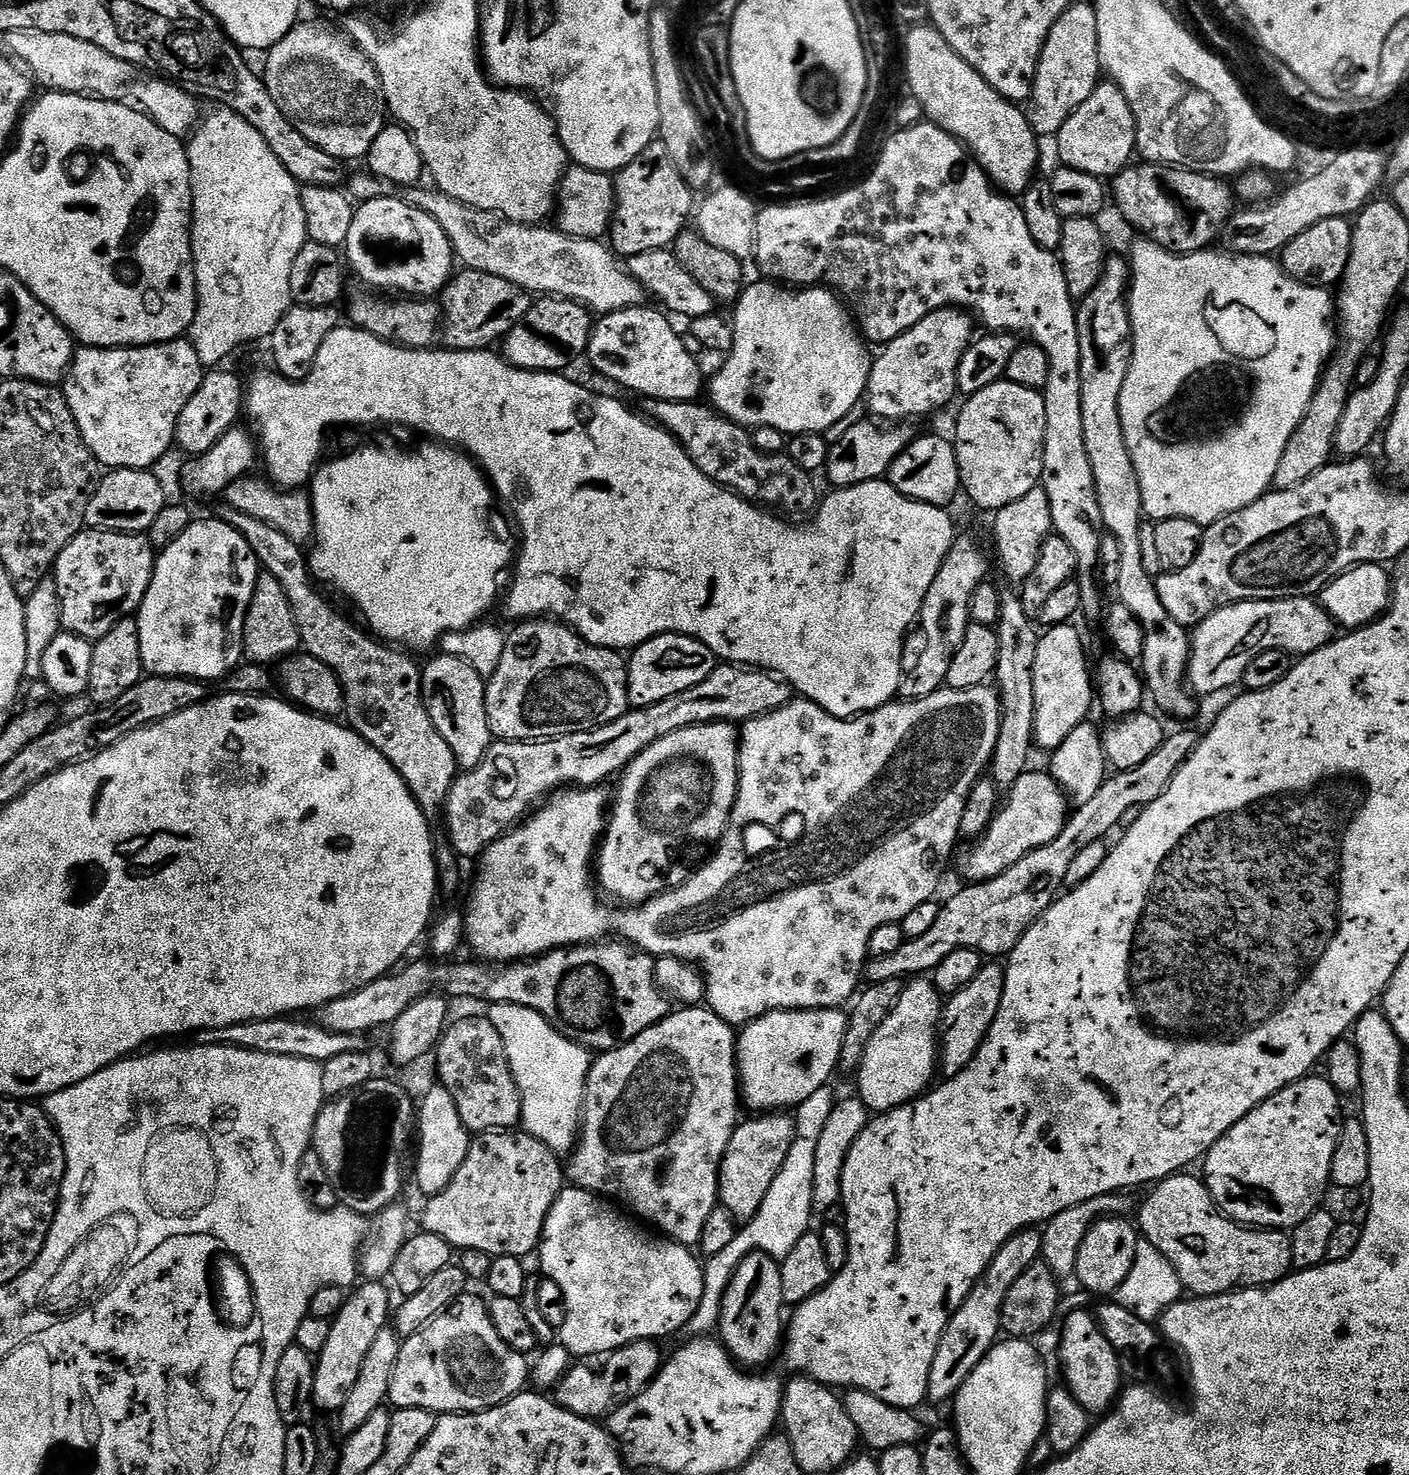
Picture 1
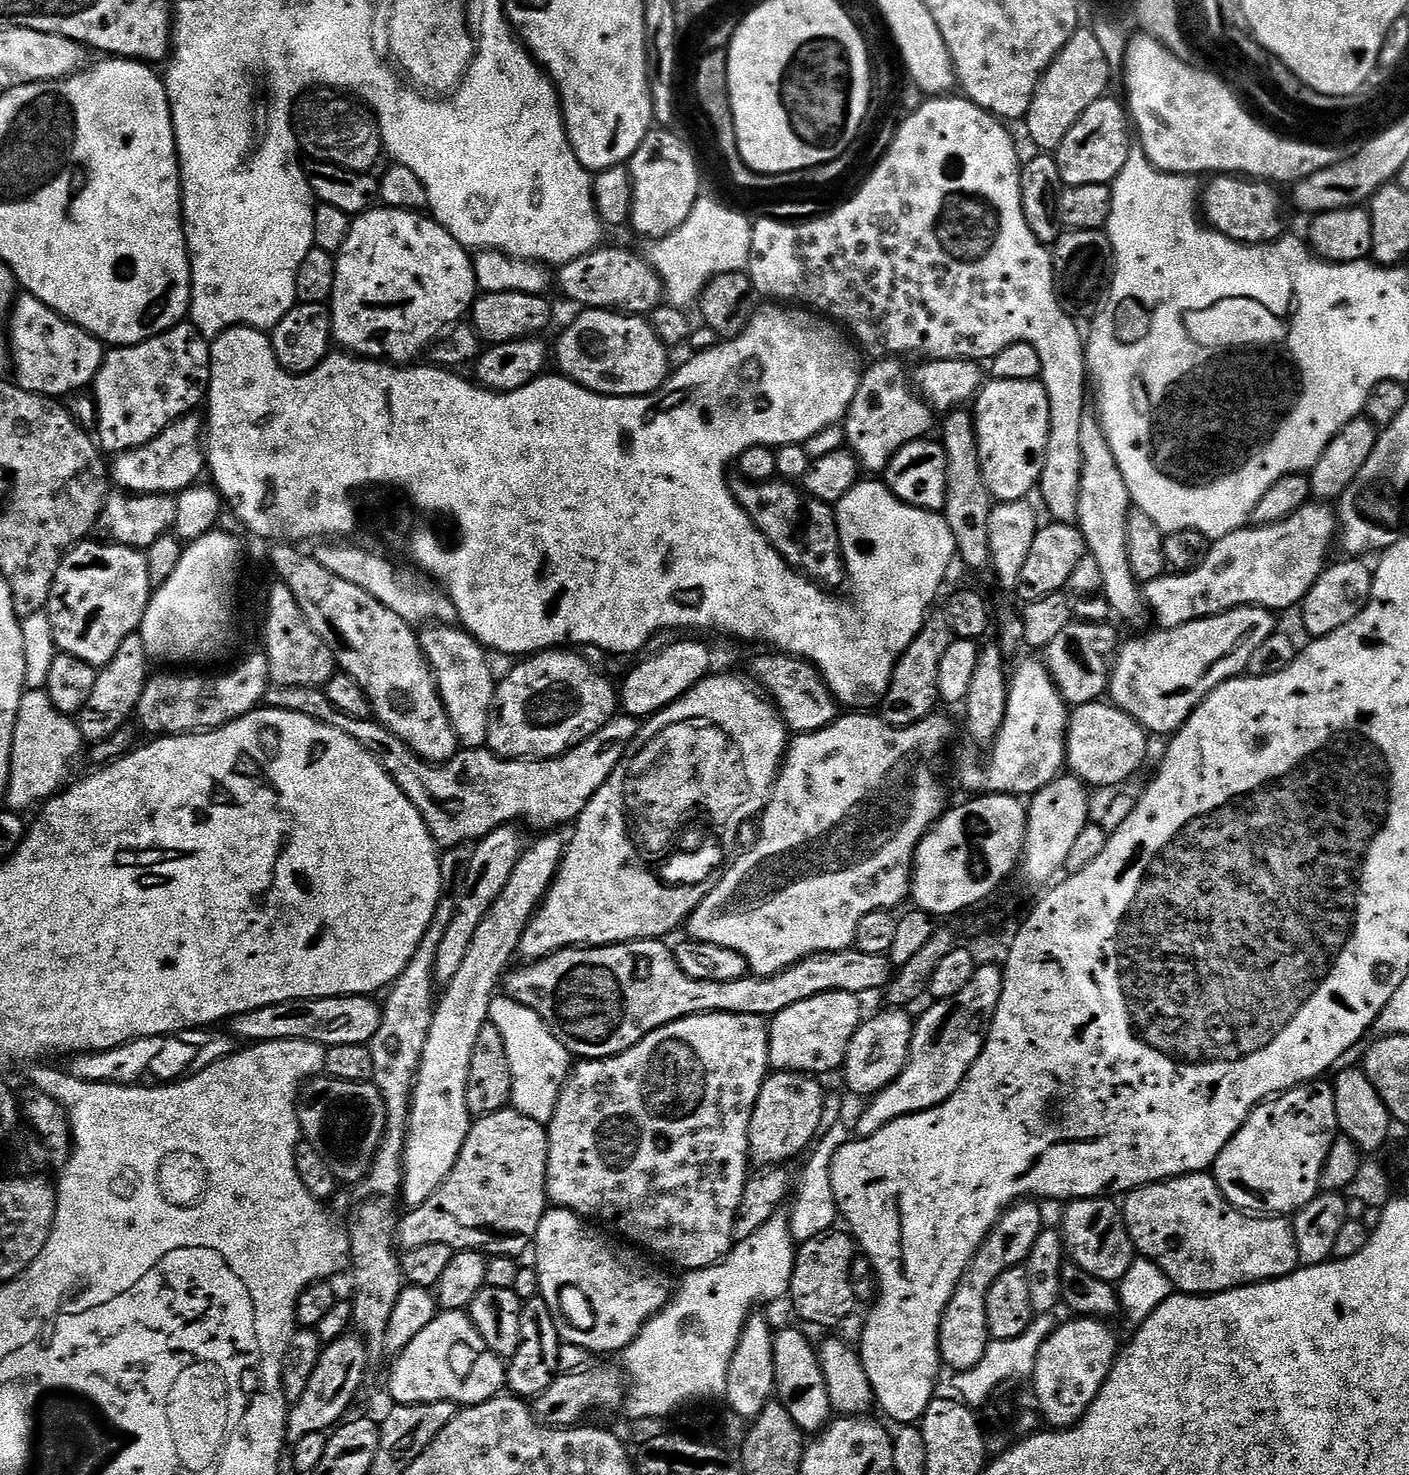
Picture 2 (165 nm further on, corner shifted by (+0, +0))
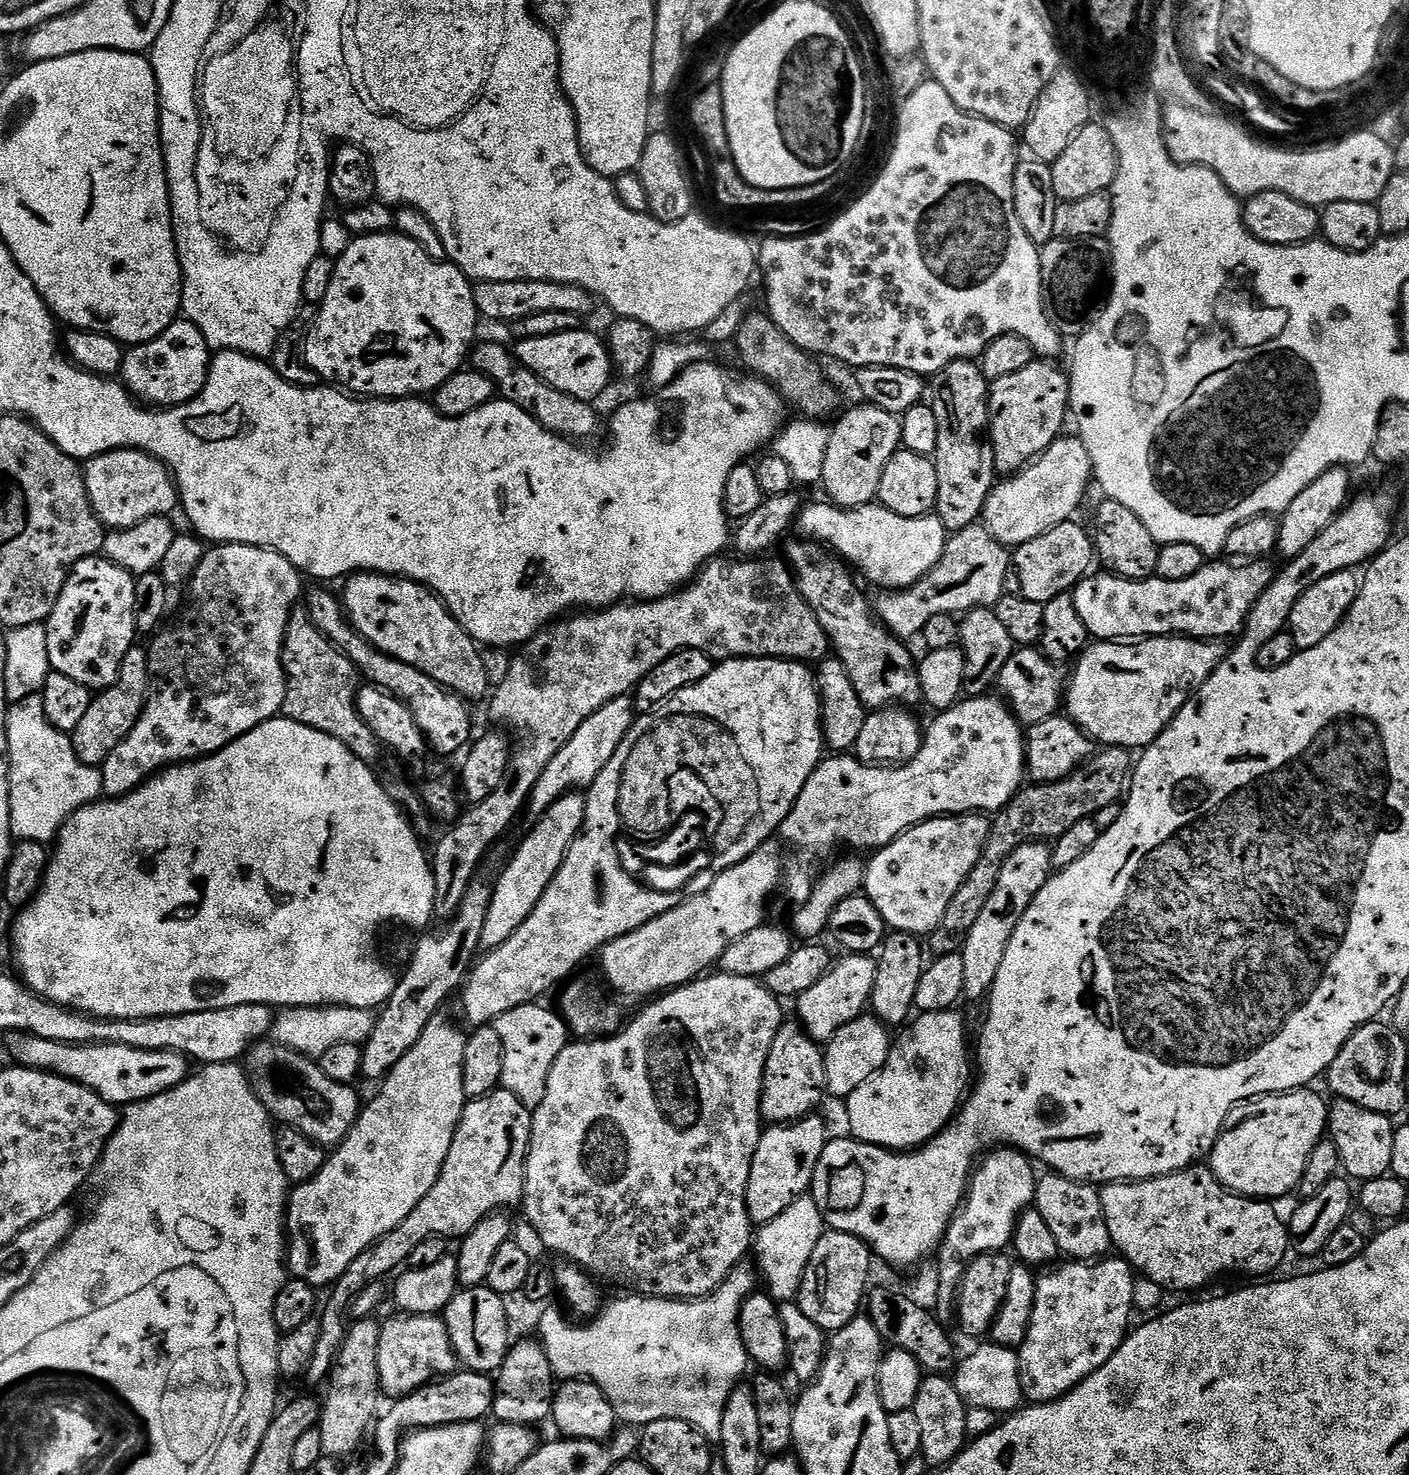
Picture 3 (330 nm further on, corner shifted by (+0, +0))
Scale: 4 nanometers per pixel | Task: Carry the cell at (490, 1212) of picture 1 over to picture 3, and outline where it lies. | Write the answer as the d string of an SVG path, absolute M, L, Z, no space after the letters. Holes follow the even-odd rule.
M503 1090L465 1103L454 1142L450 1142L450 1154L446 1154L446 1162L438 1174L438 1182L430 1186L430 1194L426 1194L426 1198L422 1198L422 1202L418 1202L418 1206L414 1206L414 1210L410 1210L408 1217L394 1226L390 1234L383 1236L372 1247L362 1250L362 1254L358 1254L358 1258L346 1266L339 1280L331 1285L327 1293L328 1305L325 1308L323 1305L318 1316L318 1350L314 1350L314 1359L310 1361L306 1380L323 1385L332 1375L332 1367L350 1327L346 1317L358 1290L366 1290L366 1286L383 1281L387 1272L395 1273L401 1266L407 1265L410 1254L414 1254L414 1249L421 1242L426 1242L426 1238L443 1236L452 1242L466 1237L487 1216L508 1210L511 1204L519 1205L523 1201L528 1147L532 1141L532 1114L533 1109L514 1098L514 1094Z

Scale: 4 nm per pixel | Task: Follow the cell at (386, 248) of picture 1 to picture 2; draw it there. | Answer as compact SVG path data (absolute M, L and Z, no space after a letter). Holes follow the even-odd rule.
M377 206L368 212L361 212L352 221L350 235L346 237L346 246L342 246L342 250L335 253L335 258L336 273L334 274L334 290L332 291L332 299L330 301L332 338L343 351L357 358L385 360L387 363L397 366L408 366L413 362L419 361L416 359L428 347L431 349L447 333L453 324L461 323L469 315L472 302L478 295L476 275L474 274L474 266L472 265L473 257L470 255L469 249L462 247L438 221L433 220L431 215L428 214L408 212L404 208L389 208L387 206Z

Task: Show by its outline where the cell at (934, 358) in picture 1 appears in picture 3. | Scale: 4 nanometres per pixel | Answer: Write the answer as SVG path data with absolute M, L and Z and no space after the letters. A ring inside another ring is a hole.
M860 402L857 408L842 416L835 421L836 425L831 425L830 446L826 446L826 462L822 469L823 495L840 510L873 503L880 495L886 462L902 448L901 417L897 413Z

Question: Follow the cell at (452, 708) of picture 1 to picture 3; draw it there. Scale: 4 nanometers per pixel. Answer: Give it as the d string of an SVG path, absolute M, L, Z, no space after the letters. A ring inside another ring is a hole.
M357 571L348 580L348 585L342 591L342 607L348 617L348 623L356 629L362 638L369 640L379 652L388 656L396 656L402 662L422 670L430 678L434 678L444 688L464 697L469 702L475 702L489 695L490 685L481 649L470 634L457 620L452 617L443 600L430 588L394 576L373 574Z

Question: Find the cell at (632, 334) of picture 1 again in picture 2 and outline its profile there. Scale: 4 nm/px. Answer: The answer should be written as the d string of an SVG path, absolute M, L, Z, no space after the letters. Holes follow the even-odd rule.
M586 308L579 314L581 316L557 338L556 348L554 344L554 364L556 360L559 375L603 396L645 396L664 385L670 375L670 352L645 317L610 312L606 308Z

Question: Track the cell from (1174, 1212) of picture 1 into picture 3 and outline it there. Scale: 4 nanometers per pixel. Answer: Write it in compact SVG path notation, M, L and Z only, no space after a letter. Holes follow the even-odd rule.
M1189 1166L1169 1176L1153 1180L1133 1180L1103 1185L1099 1189L1106 1226L1110 1226L1112 1247L1132 1265L1141 1277L1158 1282L1169 1293L1192 1292L1227 1272L1245 1272L1252 1278L1264 1278L1290 1253L1288 1225L1266 1200L1254 1200L1229 1192L1216 1179L1211 1167Z

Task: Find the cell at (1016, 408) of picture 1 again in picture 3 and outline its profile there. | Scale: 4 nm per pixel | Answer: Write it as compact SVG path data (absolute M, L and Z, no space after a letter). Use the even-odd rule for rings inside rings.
M1044 358L1033 359L1026 370L991 381L988 393L988 434L994 450L997 473L1007 478L1021 472L1027 464L1059 440L1065 431L1064 419L1070 416L1069 373L1055 368Z

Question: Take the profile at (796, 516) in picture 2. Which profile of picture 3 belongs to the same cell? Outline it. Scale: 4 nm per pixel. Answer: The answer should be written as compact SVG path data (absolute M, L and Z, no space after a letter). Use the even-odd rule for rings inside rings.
M789 539L783 545L783 555L794 573L796 589L800 591L801 601L812 607L827 643L836 647L835 659L846 666L865 709L919 705L922 700L920 665L917 657L912 657L909 645L880 623L873 601L860 589L861 581L839 555L810 539L797 539Z

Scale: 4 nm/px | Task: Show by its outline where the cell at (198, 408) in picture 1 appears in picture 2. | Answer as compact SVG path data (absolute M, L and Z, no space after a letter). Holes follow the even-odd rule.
M189 414L180 420L175 420L158 438L146 442L146 446L138 446L129 452L119 453L116 461L110 464L110 480L119 491L132 492L136 496L158 494L159 496L176 496L192 487L206 472L206 424L199 415Z

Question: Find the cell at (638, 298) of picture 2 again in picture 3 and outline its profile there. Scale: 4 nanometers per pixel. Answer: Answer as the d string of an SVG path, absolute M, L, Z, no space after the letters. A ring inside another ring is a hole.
M523 280L522 282L490 282L479 281L473 287L476 311L481 317L493 320L496 324L511 326L522 318L530 318L530 314L550 314L550 312L562 312L562 314L574 314L581 318L587 318L592 312L594 298L586 290L582 290L576 284L563 284L562 282L534 282Z

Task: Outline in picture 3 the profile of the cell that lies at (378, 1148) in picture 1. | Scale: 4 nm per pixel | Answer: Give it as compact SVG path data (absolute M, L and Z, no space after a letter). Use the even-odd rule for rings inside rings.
M272 1038L252 1045L246 1053L247 1060L246 1071L248 1079L252 1081L252 1090L262 1106L266 1106L273 1121L297 1128L314 1142L325 1146L341 1144L346 1134L350 1134L362 1107L362 1099L353 1085L326 1078L313 1057L303 1056L284 1044L277 1044Z

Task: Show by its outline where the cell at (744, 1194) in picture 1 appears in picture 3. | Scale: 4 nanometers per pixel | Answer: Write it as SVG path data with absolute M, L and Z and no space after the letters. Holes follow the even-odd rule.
M799 1022L781 1023L778 1034L774 1034L774 1046L770 1046L770 1054L766 1058L764 1071L764 1089L760 1095L760 1114L769 1125L790 1124L794 1120L803 1120L817 1111L816 1108L826 1097L826 1066L824 1065L824 1048L808 1035L803 1024Z

